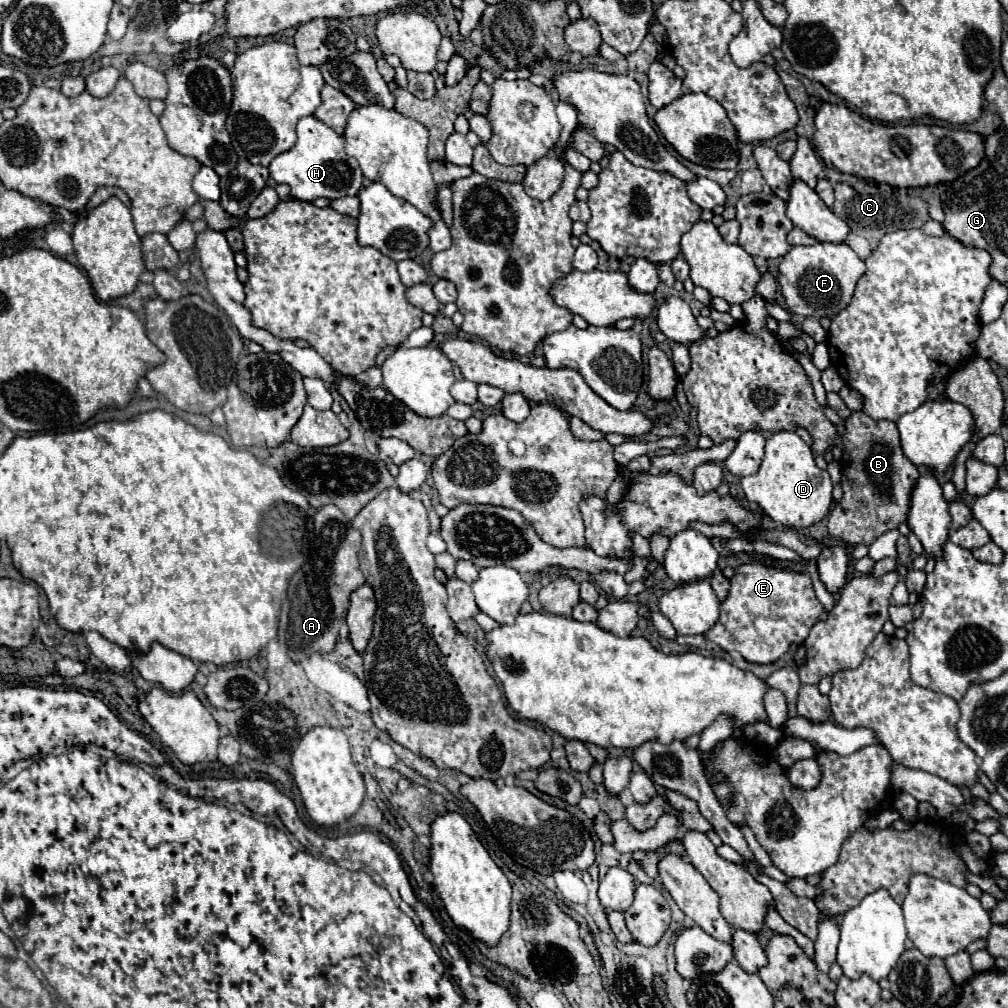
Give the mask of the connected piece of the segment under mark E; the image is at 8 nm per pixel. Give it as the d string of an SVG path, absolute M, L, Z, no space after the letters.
M750 562L738 566L730 582L730 594L720 604L720 618L706 632L706 638L726 652L740 652L754 664L770 664L784 656L792 644L802 644L824 612L824 606L814 596L808 574Z

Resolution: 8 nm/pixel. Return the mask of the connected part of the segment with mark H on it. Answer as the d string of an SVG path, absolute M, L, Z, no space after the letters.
M304 116L298 120L296 126L298 142L288 150L276 156L270 164L270 176L280 184L288 184L292 198L312 202L314 198L342 198L342 196L354 196L362 188L362 170L356 162L356 158L350 158L344 152L344 138L336 134L332 128L322 124L314 116Z

